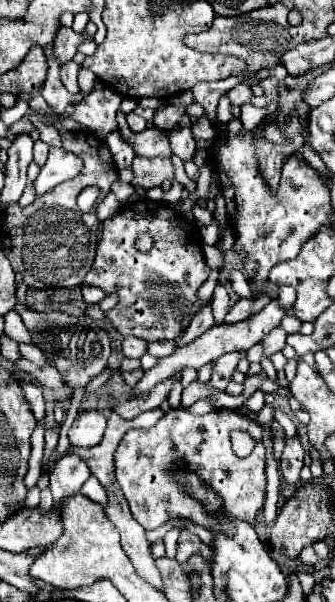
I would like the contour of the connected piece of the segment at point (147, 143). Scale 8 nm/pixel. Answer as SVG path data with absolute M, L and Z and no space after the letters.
M129 126L121 128L121 134L125 140L129 140L135 148L137 156L163 156L163 158L171 158L172 150L169 148L169 138L165 132L159 132L159 128L147 128L141 134L135 134L129 130Z

